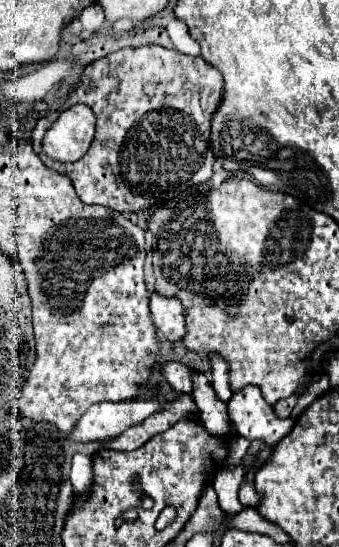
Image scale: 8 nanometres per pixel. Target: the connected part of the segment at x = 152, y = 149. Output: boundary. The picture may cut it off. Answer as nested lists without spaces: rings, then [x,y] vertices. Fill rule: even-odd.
[[[162,46],[124,48],[92,62],[80,80],[78,92],[72,92],[66,104],[86,104],[96,114],[96,134],[88,152],[72,164],[50,160],[42,150],[44,128],[36,126],[32,134],[32,148],[48,168],[70,176],[76,194],[84,204],[100,204],[118,212],[138,212],[166,204],[190,184],[210,180],[214,170],[214,150],[210,144],[210,122],[222,100],[222,74],[206,64],[200,56],[184,56]]]

